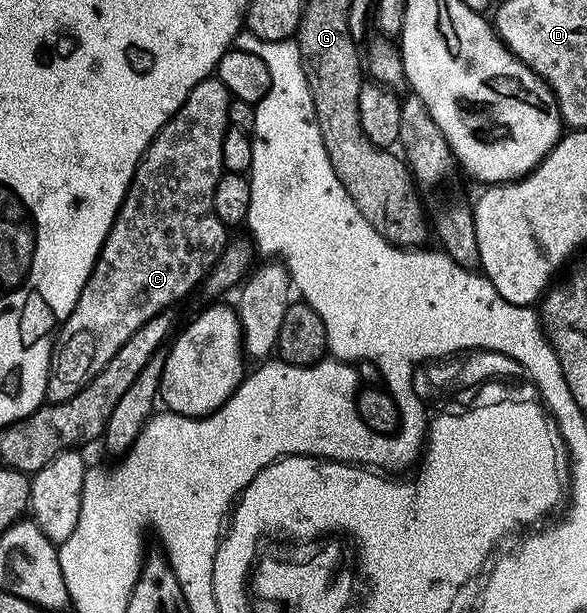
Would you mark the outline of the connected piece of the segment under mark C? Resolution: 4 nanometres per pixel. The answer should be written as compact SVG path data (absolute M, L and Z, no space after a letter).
M212 76L201 80L189 92L186 104L176 114L171 115L171 119L159 129L155 139L147 145L147 151L143 154L139 167L136 168L135 174L131 178L127 194L123 197L123 203L119 206L119 215L115 217L114 224L109 228L99 258L95 261L95 267L91 270L91 275L87 277L82 292L79 293L77 304L71 315L58 327L57 337L54 339L51 352L51 371L47 377L47 402L64 402L69 400L69 396L77 396L77 392L81 392L81 388L88 386L99 375L101 368L105 368L105 364L109 364L113 360L117 348L121 348L121 344L125 344L125 340L129 340L129 336L133 336L133 332L137 332L137 328L141 328L141 324L145 324L153 316L164 313L168 308L171 308L167 306L173 305L178 298L185 297L194 286L196 289L203 279L211 273L215 261L222 258L223 247L229 241L229 235L227 235L229 230L228 227L224 226L223 221L220 220L213 208L213 192L217 192L219 178L225 172L221 160L221 144L225 132L229 128L227 109L231 106L232 101L231 93L227 91L225 84L221 84L219 78Z

